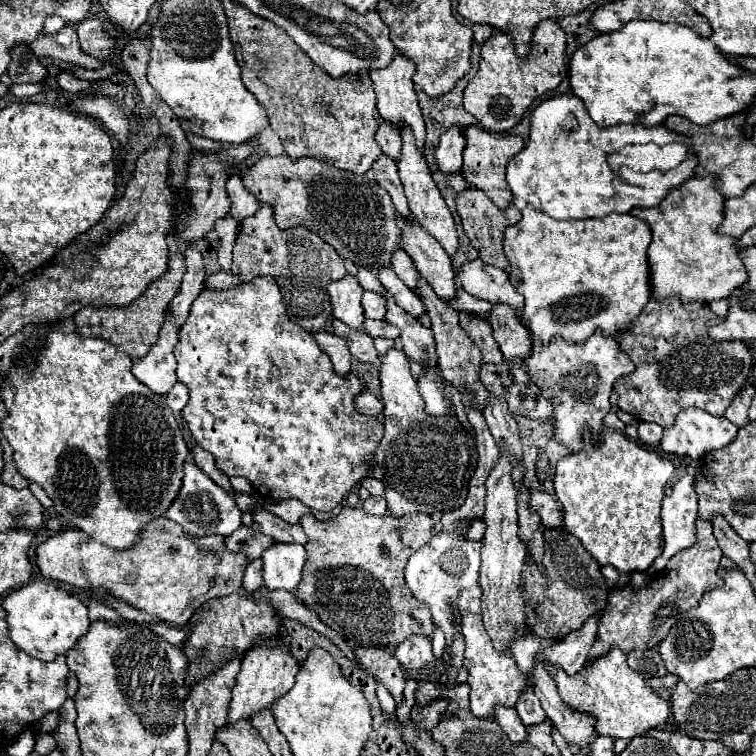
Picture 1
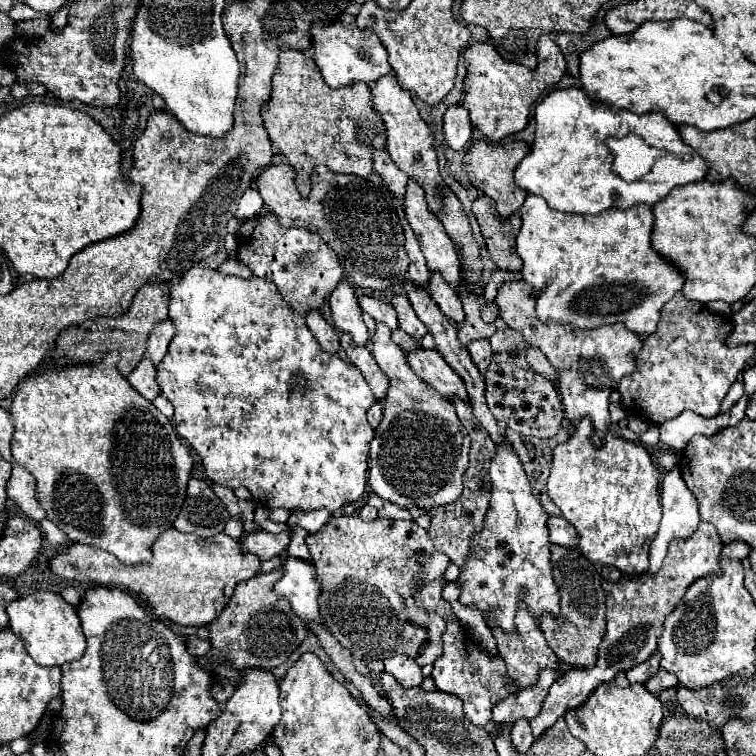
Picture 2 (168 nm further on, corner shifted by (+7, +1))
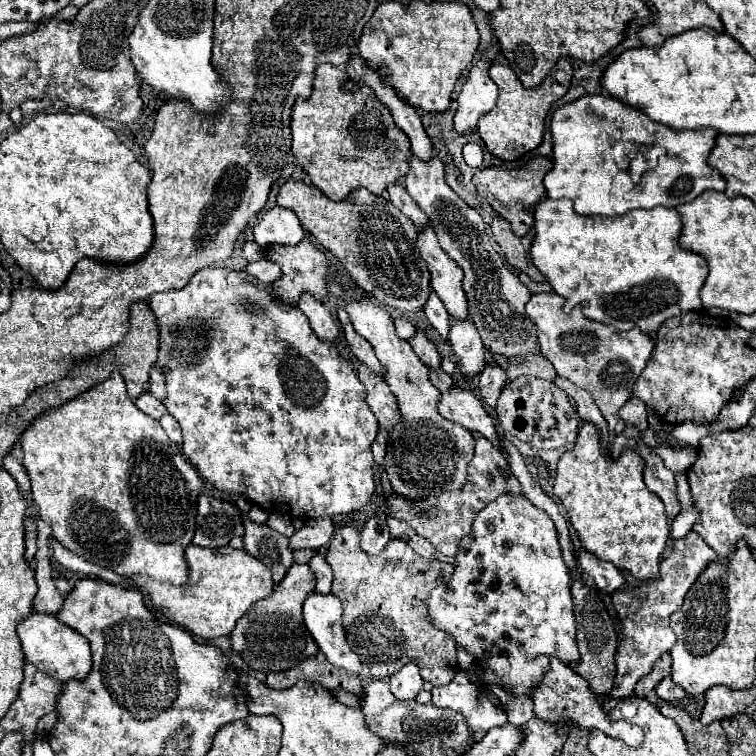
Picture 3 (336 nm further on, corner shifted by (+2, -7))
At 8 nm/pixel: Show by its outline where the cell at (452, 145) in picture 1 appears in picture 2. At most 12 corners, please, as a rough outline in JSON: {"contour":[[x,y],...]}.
{"contour":[[461,105],[443,115],[447,147],[461,151],[471,139],[469,111]]}

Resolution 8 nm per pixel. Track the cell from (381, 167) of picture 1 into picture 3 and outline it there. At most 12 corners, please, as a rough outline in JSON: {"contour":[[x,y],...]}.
{"contour":[[436,293],[424,307],[428,321],[448,341],[448,313]]}

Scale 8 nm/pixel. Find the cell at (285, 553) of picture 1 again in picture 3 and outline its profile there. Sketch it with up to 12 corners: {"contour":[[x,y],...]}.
{"contour":[[308,595],[304,623],[326,659],[360,673],[334,595]]}

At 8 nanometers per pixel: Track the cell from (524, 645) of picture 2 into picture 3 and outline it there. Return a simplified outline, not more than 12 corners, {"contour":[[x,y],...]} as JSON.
{"contour":[[558,659],[534,689],[550,725],[598,729],[630,747],[642,729],[612,721],[588,681]]}

